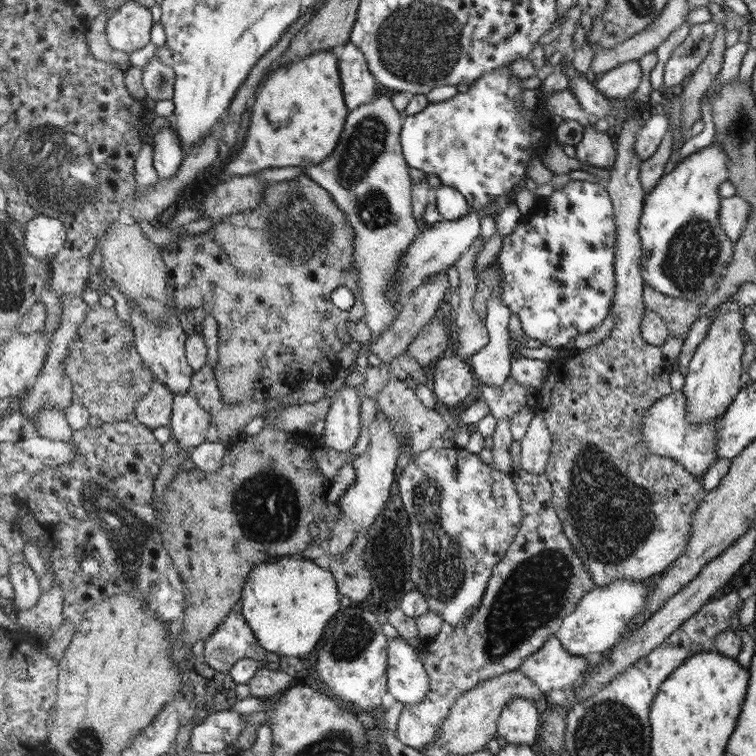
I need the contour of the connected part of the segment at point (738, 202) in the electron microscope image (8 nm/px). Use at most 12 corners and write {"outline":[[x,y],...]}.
{"outline":[[733,195],[721,200],[722,230],[732,242],[748,223],[750,203]]}

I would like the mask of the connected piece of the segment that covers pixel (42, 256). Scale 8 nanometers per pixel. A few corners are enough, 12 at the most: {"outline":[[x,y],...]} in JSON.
{"outline":[[37,214],[28,223],[27,248],[51,262],[68,246],[68,226]]}

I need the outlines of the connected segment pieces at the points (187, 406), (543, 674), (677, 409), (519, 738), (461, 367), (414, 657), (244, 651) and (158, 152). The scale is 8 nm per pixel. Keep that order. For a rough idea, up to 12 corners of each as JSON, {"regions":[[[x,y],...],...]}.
{"regions":[[[176,393],[171,422],[181,448],[211,440],[212,413]],[[552,636],[519,671],[546,695],[568,691],[588,667]],[[674,391],[645,415],[654,454],[701,476],[717,461],[720,418],[691,423]],[[530,700],[502,709],[497,735],[507,744],[534,746],[540,714]],[[452,352],[431,373],[442,405],[463,402],[478,386],[469,363]],[[389,639],[389,691],[404,706],[422,702],[429,674],[417,651]],[[230,611],[205,643],[205,660],[228,672],[250,657],[280,662],[264,650],[244,615]],[[169,126],[157,136],[154,166],[159,178],[173,178],[186,150]]]}

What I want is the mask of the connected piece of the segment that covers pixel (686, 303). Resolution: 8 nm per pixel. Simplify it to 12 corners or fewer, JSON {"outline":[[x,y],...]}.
{"outline":[[644,290],[646,308],[685,341],[706,297],[682,299]]}

